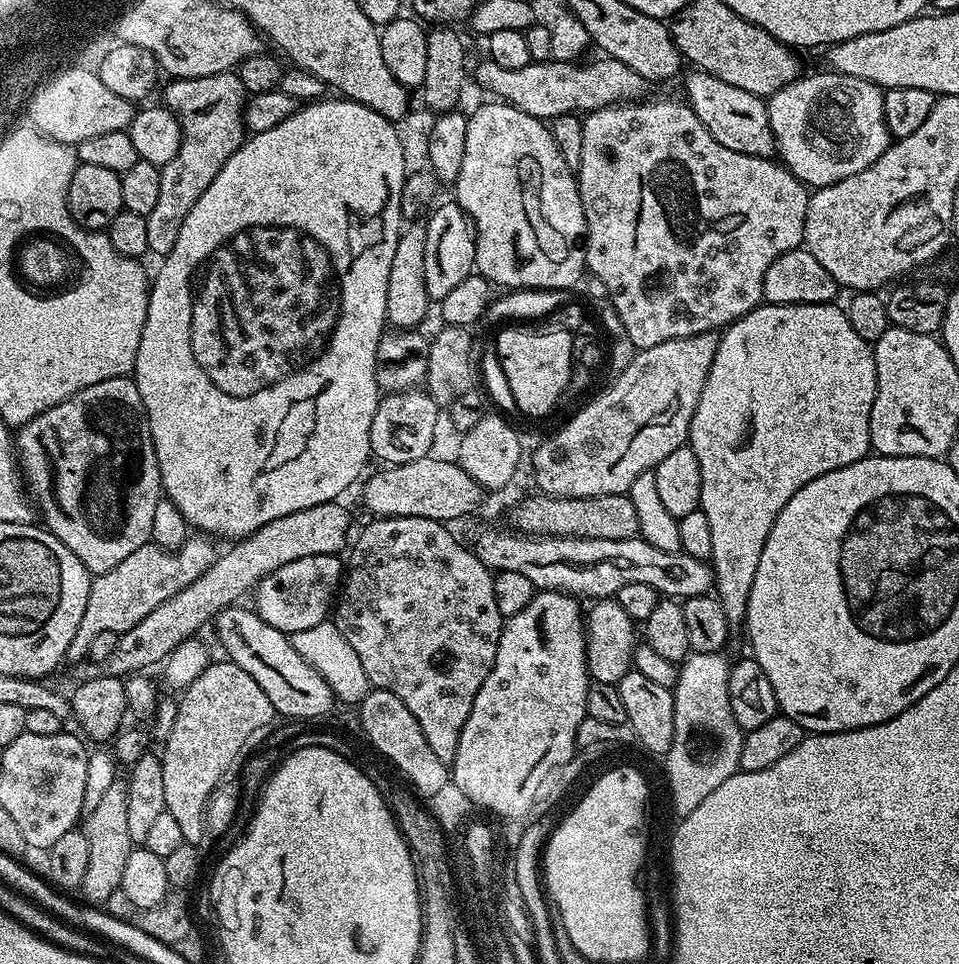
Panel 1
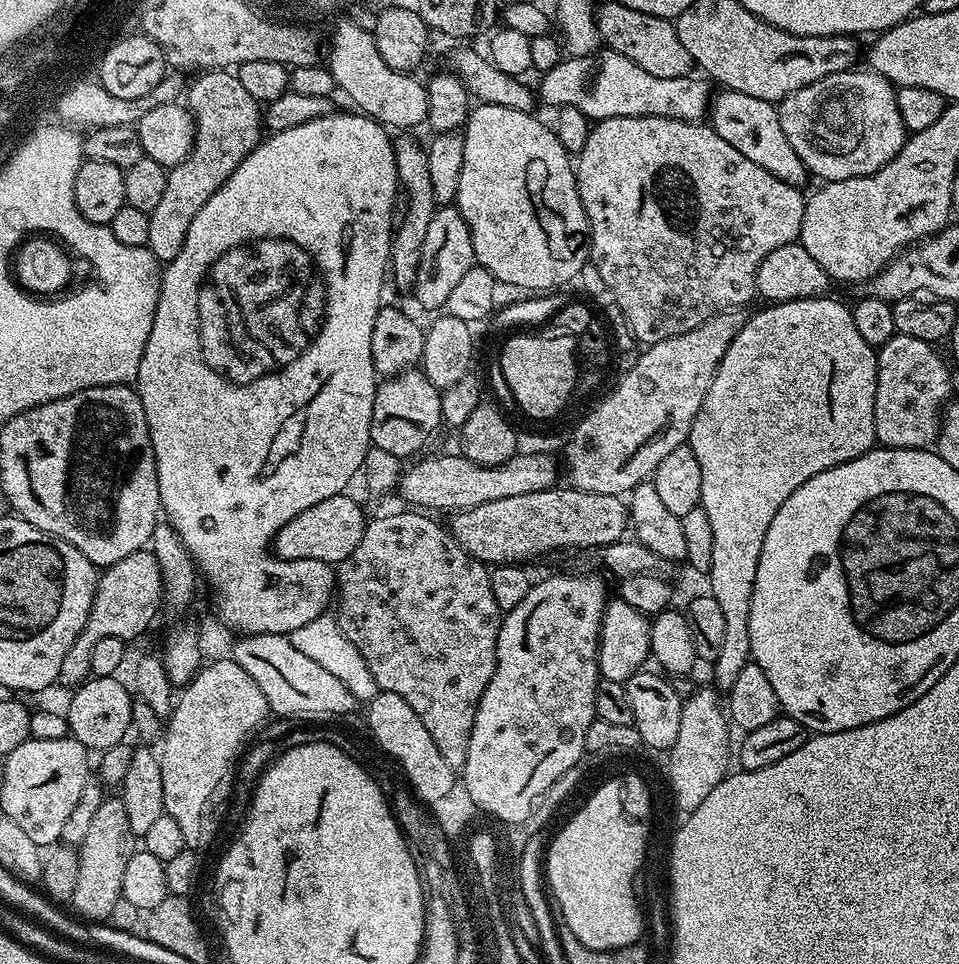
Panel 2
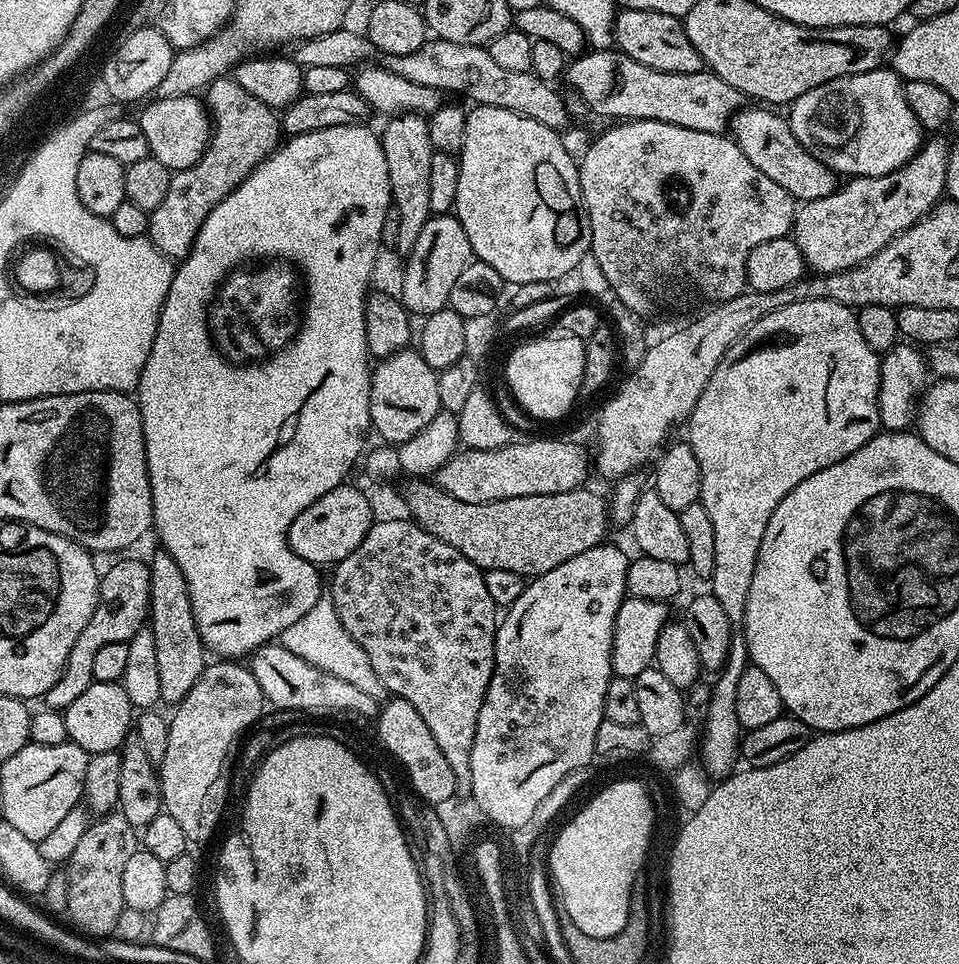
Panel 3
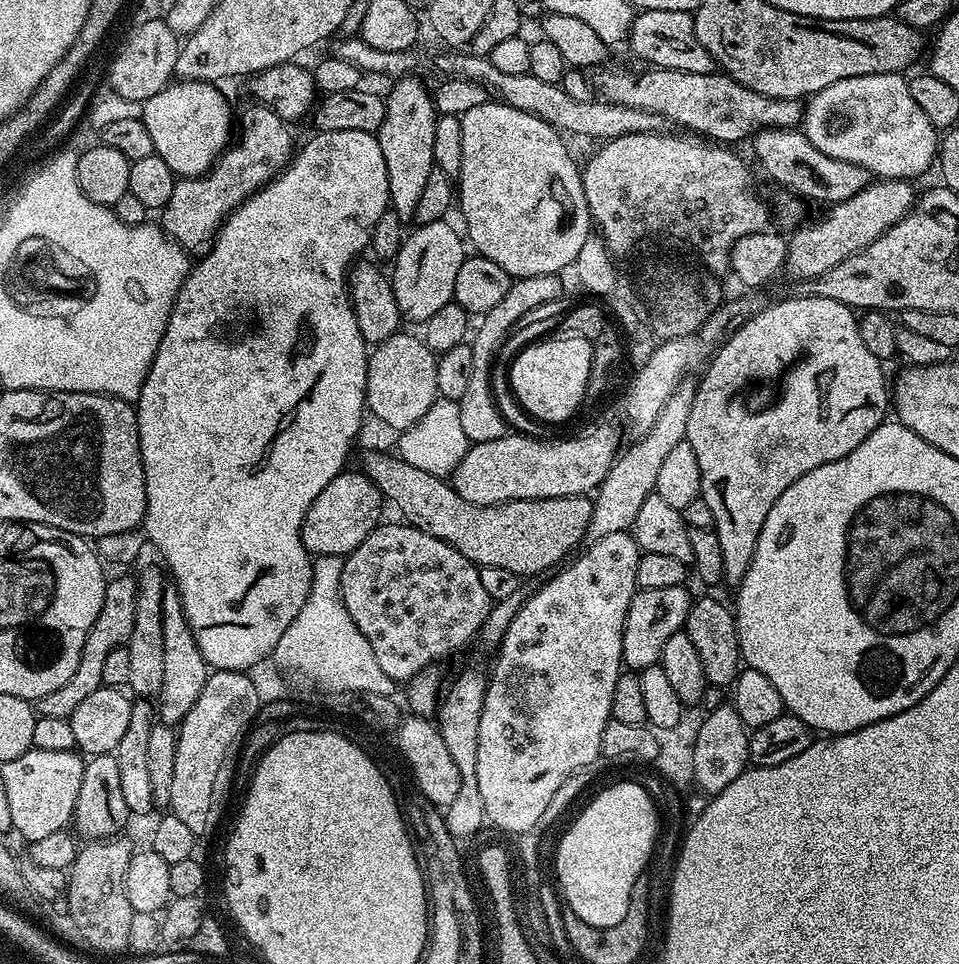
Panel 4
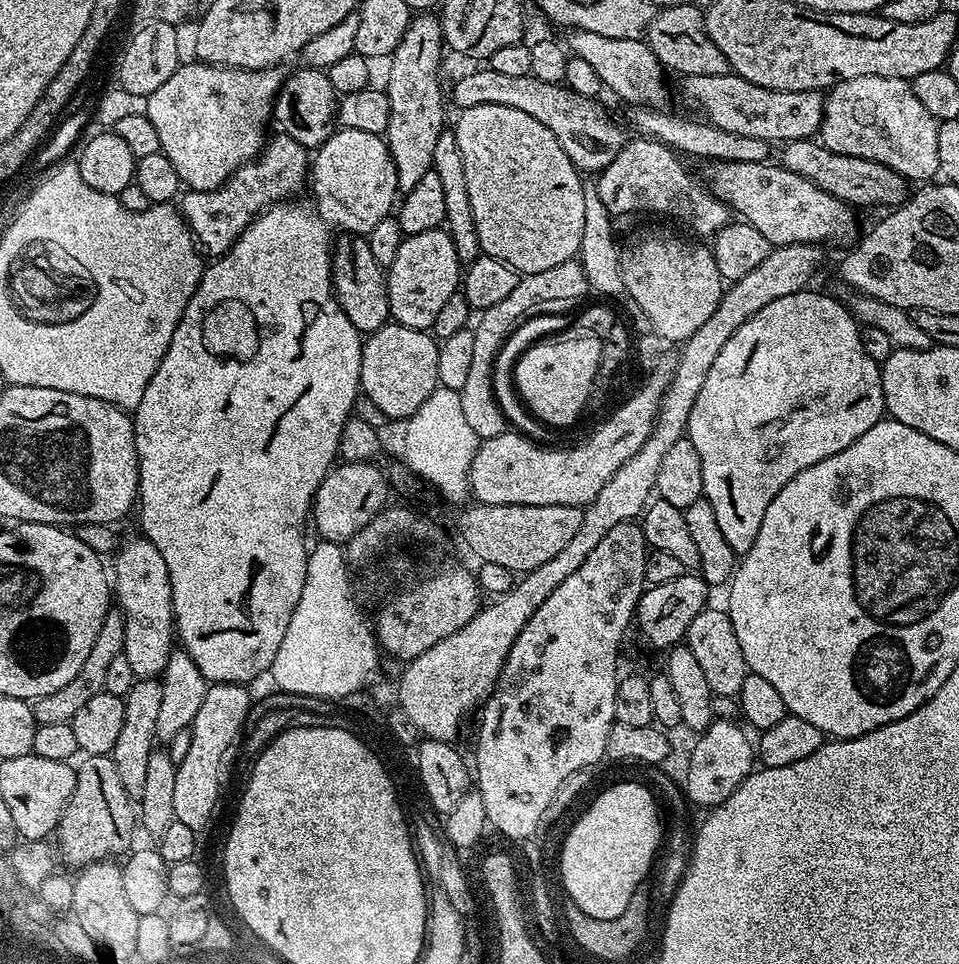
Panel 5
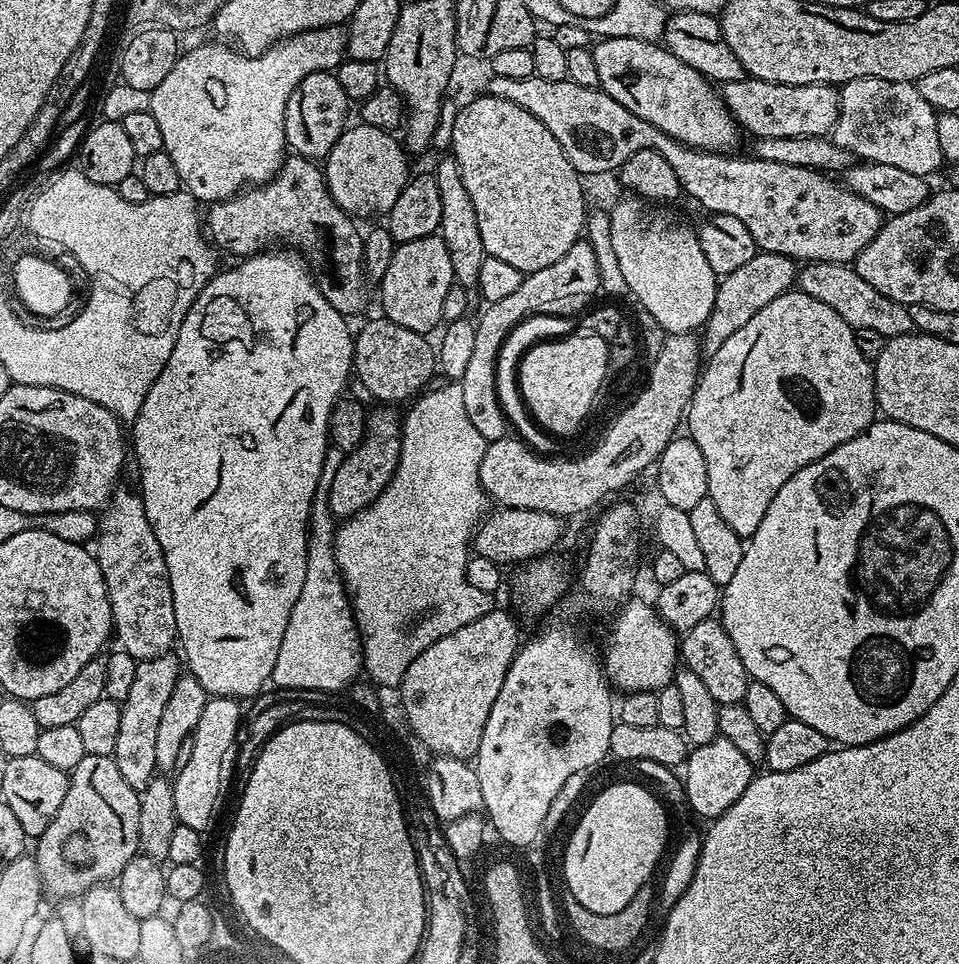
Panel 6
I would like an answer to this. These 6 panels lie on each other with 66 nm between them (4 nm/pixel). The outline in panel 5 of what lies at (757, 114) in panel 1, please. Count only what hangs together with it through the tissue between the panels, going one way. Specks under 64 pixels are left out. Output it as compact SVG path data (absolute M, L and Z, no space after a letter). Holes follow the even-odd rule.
M815 139L790 140L783 145L783 167L788 168L794 174L802 174L814 186L826 190L839 200L853 206L859 204L877 204L880 210L899 208L910 195L910 181L898 170L890 170L890 166L882 166L882 162L870 162L870 158L854 158L850 154L838 154L832 152Z

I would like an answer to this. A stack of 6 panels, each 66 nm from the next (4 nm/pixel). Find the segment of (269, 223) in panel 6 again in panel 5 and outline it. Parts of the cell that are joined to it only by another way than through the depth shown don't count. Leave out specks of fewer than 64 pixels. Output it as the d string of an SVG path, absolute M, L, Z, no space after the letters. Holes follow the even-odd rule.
M276 134L276 137L269 139L259 150L259 155L255 159L248 160L247 163L236 170L224 184L209 192L185 191L179 197L178 207L181 216L188 224L188 229L192 231L193 237L198 241L199 247L205 253L209 252L209 257L215 258L223 256L234 246L234 242L252 224L253 220L261 212L267 212L273 204L291 201L296 198L300 191L305 191L306 181L310 176L310 152L294 138L283 134ZM344 234L339 237L340 245L334 248L334 263L330 268L332 277L332 291L336 293L336 301L342 306L342 310L350 318L350 322L357 332L367 334L378 330L384 324L389 323L388 315L388 277L386 270L370 254L370 246L367 239L360 234Z

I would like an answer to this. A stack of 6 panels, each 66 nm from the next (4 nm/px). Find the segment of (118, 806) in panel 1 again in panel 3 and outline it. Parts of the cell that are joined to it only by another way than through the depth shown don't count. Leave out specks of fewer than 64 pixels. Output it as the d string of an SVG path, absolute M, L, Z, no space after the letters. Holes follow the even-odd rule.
M113 810L99 818L93 819L78 841L72 859L67 861L66 875L69 888L69 906L67 919L79 928L81 933L92 938L108 938L116 932L116 923L121 912L125 911L124 895L122 894L122 870L126 870L126 862L130 854L138 850L138 832L118 810Z

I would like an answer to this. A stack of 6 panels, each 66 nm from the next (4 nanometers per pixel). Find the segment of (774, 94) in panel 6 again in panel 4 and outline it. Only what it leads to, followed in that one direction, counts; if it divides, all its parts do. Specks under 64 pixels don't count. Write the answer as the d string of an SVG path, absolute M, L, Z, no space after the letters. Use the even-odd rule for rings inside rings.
M597 67L594 72L594 87L601 101L662 114L665 121L674 120L688 127L685 129L691 133L725 146L736 146L739 140L747 141L763 128L796 128L804 115L801 101L766 98L766 94L758 94L758 90L750 90L716 70L706 74L686 74L682 70L652 68L644 70L648 72L641 76L627 76L608 67Z

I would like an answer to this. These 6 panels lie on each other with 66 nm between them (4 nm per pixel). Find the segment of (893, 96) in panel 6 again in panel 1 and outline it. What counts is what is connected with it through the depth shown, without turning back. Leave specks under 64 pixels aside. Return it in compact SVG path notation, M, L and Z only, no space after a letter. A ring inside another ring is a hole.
M823 70L824 72L816 72L813 76L808 74L801 75L800 79L790 82L782 90L778 90L774 95L767 97L768 117L770 118L770 130L776 139L776 150L779 159L789 172L794 173L802 183L811 186L813 189L825 188L834 182L838 182L842 178L850 178L850 174L858 174L862 170L866 170L866 166L870 166L874 161L884 153L890 143L890 133L884 117L884 92L874 82L866 82L862 78L850 78L846 74L838 74L831 70Z

